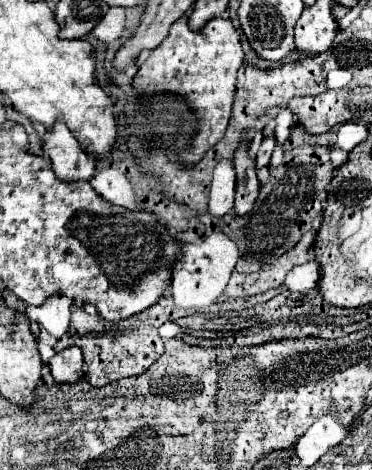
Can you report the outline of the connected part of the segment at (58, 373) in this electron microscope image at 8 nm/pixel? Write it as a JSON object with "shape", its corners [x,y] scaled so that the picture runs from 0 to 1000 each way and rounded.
{"shape":[[[191,736],[142,762],[132,783],[153,817],[202,817],[223,804],[223,774],[223,749],[207,736]]]}

